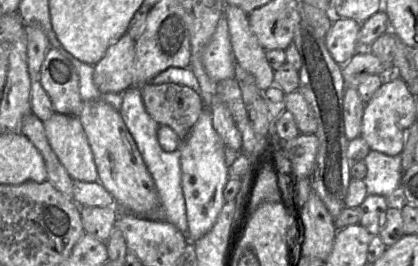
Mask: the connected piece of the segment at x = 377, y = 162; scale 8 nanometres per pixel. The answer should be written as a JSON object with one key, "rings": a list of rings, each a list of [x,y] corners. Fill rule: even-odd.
{"rings":[[[371,150],[363,161],[367,166],[363,181],[368,195],[380,195],[389,199],[391,204],[395,203],[395,198],[400,197],[401,156],[388,156]]]}

